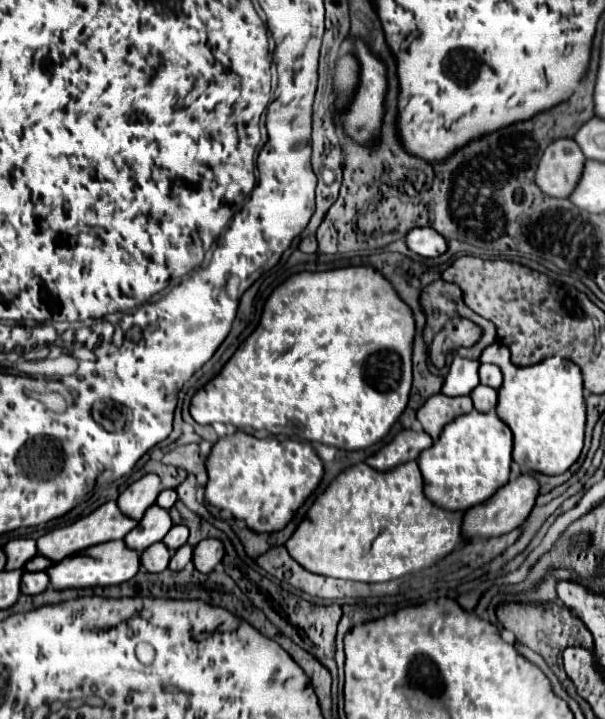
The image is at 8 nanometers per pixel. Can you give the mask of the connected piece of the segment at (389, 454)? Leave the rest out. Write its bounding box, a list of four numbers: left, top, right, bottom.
[367,429,431,471]

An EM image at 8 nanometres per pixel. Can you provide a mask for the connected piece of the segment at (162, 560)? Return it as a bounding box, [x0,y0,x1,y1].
[141,543,171,573]

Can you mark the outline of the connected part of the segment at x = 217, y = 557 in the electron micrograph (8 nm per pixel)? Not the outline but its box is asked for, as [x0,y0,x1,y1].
[193,539,223,573]

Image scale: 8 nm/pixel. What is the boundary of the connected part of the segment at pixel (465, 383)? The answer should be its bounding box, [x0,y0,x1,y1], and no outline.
[441,357,479,397]

